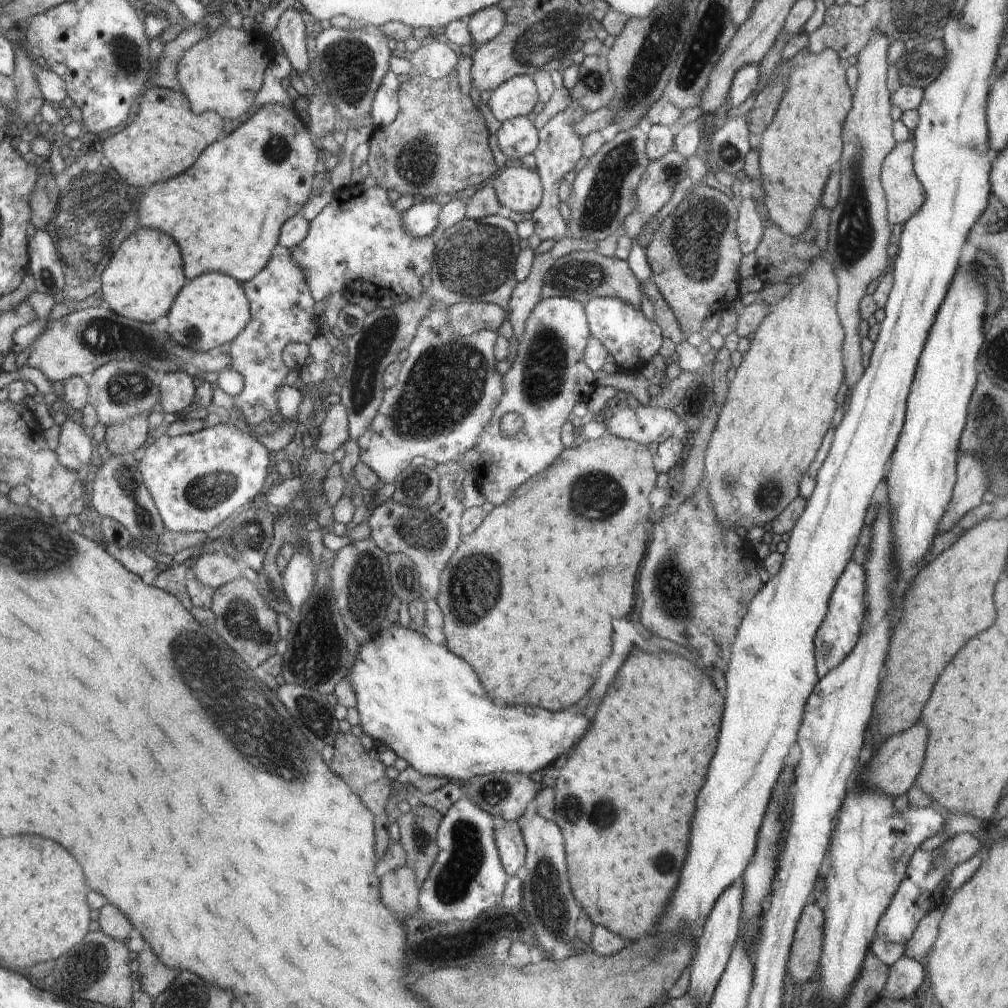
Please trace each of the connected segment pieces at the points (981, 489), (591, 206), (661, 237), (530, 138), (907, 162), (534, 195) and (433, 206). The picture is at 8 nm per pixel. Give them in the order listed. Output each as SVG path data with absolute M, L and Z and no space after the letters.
M959 452L957 481L953 495L938 521L938 533L948 532L970 509L981 504L988 486L988 472L982 470L984 464L976 460L976 455Z
M630 125L622 129L614 139L606 141L588 159L586 165L571 181L572 189L567 205L570 208L569 236L581 241L598 243L614 234L623 224L626 215L636 209L635 193L638 182L648 166L645 134L638 125Z
M696 183L686 200L674 211L662 215L660 225L654 229L645 248L652 270L650 279L674 312L686 338L694 332L702 332L700 324L710 312L720 313L735 305L736 270L742 260L736 218L739 218L739 206L735 200L718 189Z
M533 117L511 118L504 121L497 132L499 148L507 158L521 159L536 150L539 143L537 132Z
M911 139L896 143L881 166L890 226L903 225L925 201L925 190L914 174L913 156Z
M524 164L520 167L504 167L502 174L494 179L493 188L502 207L523 214L536 210L544 196L540 175L534 168L524 168Z
M435 201L416 203L403 214L406 230L415 237L431 235L439 225L440 211L441 207Z

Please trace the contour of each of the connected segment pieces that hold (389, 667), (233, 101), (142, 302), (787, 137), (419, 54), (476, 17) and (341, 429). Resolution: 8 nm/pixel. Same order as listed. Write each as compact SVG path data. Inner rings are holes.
M388 622L377 634L376 638L372 638L363 642L357 653L355 659L351 662L349 672L347 673L346 678L350 681L352 685L352 690L354 691L356 697L356 710L358 710L360 725L363 732L368 734L374 742L384 743L388 749L393 750L396 753L396 756L404 758L406 762L414 770L420 772L423 775L436 775L439 777L446 777L462 784L463 786L474 777L485 775L488 773L522 773L522 774L532 774L536 770L542 770L542 768L547 768L548 764L552 764L558 756L556 754L562 754L566 752L576 738L580 738L584 734L584 730L588 728L588 720L580 714L572 714L572 712L548 712L548 710L542 710L542 708L530 708L526 706L524 712L522 712L522 706L496 706L484 692L478 676L474 674L474 670L470 668L470 664L454 654L448 652L446 646L438 646L438 644L432 644L430 639L426 640L426 636L422 636L418 632L410 632L410 629L405 626L401 626L400 623Z
M221 24L206 40L191 46L177 66L180 91L189 99L197 113L218 111L222 118L232 120L242 116L254 102L254 95L263 85L268 60L272 60L270 39L262 31L250 33L246 29Z
M140 227L120 244L101 274L100 293L106 306L128 319L154 323L166 316L173 302L187 284L182 270L182 256L176 242L165 232Z
M804 47L786 62L789 71L785 91L772 122L761 134L759 164L769 222L771 225L778 225L784 235L793 237L802 236L806 230L810 216L820 202L820 196L823 196L822 190L827 185L830 170L840 161L843 149L841 132L846 115L851 109L853 90L847 83L846 64L833 48L826 47L822 52L813 53Z
M439 35L436 41L421 45L409 61L413 73L438 80L457 72L459 57L455 47Z
M494 5L488 9L482 9L466 19L468 30L472 37L472 46L490 42L503 29L505 14L500 5Z
M341 402L331 406L318 427L320 433L316 438L316 451L333 454L350 440L348 411Z

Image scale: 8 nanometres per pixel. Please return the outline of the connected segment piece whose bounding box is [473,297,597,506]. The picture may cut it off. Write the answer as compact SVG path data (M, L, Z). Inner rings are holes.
M573 298L542 299L530 313L524 334L518 340L514 363L503 375L505 394L476 446L482 459L474 464L473 474L490 504L504 505L522 484L536 477L566 450L562 430L566 430L570 414L584 408L583 400L588 400L597 386L593 372L584 362L584 350L588 340L594 337L586 303ZM508 412L520 414L524 426L516 436L504 438L500 433L500 418Z

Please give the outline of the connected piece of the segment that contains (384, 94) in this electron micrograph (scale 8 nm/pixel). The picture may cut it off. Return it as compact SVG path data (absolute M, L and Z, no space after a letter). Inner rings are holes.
M393 71L386 73L376 89L372 104L372 122L376 128L388 126L399 111L399 77Z

